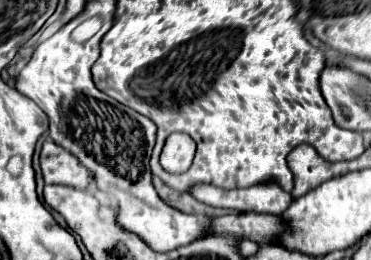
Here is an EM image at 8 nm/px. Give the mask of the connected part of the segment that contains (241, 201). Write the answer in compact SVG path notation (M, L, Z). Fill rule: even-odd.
M274 180L272 182L258 182L256 186L248 186L242 190L222 190L216 186L198 186L192 190L192 196L204 204L230 208L238 212L264 212L264 214L282 214L292 196L284 192Z

